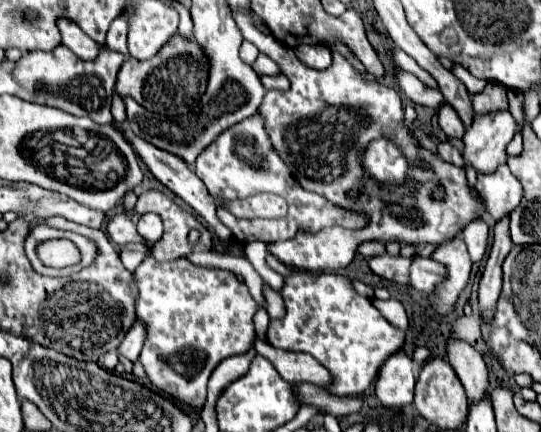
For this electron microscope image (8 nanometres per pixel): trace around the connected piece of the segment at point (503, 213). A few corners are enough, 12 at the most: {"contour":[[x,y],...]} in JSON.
{"contour":[[513,173],[479,175],[475,189],[495,221],[521,203],[523,189]]}

